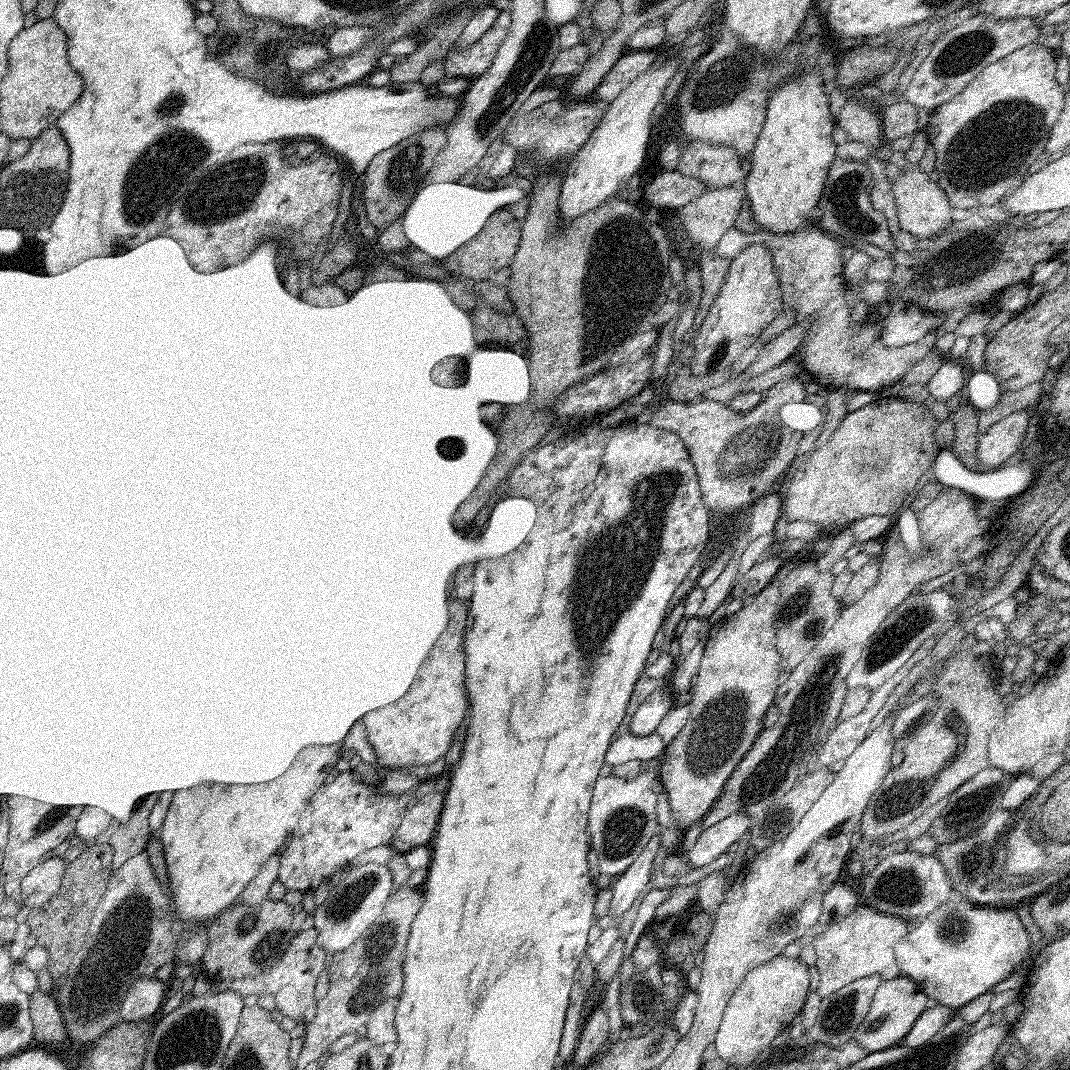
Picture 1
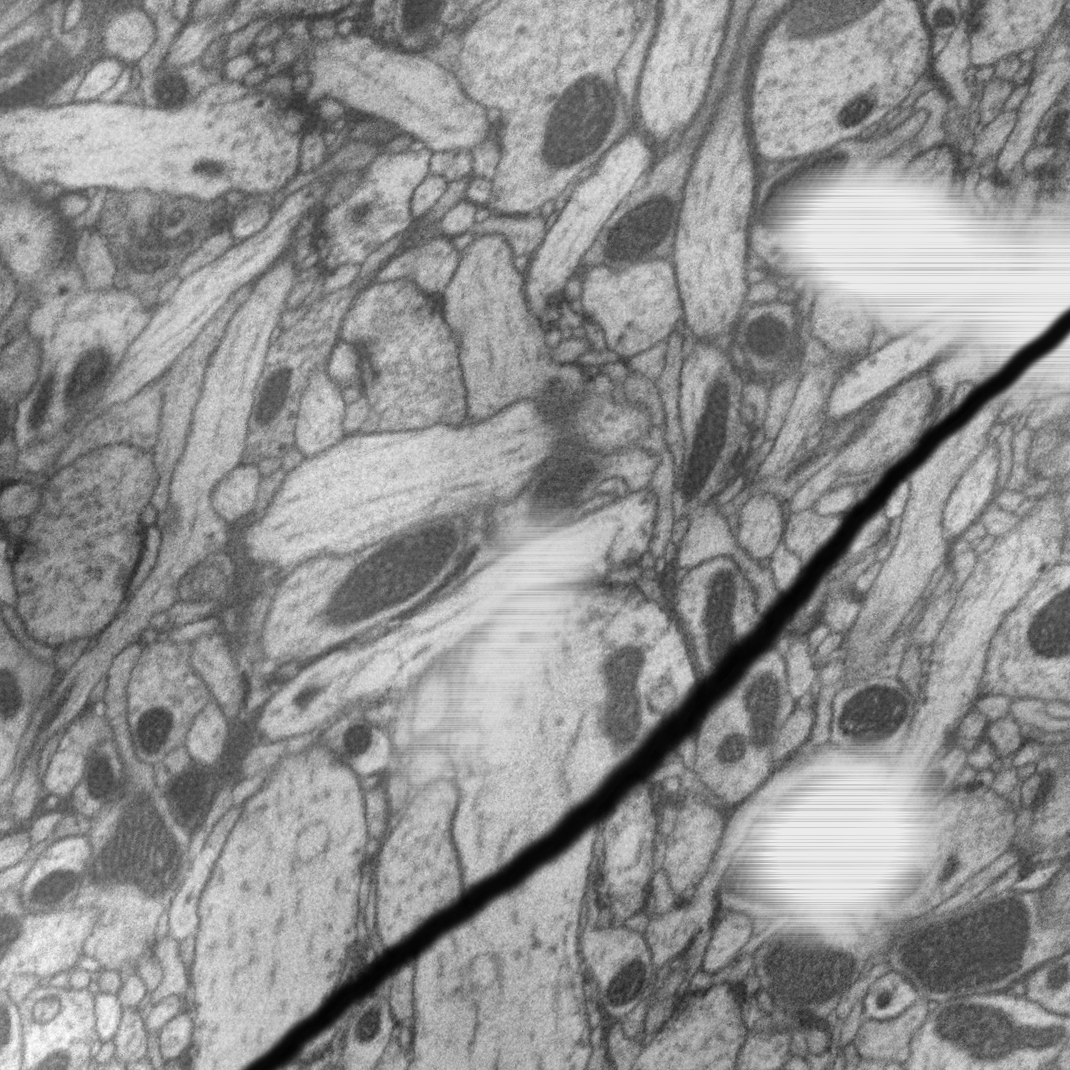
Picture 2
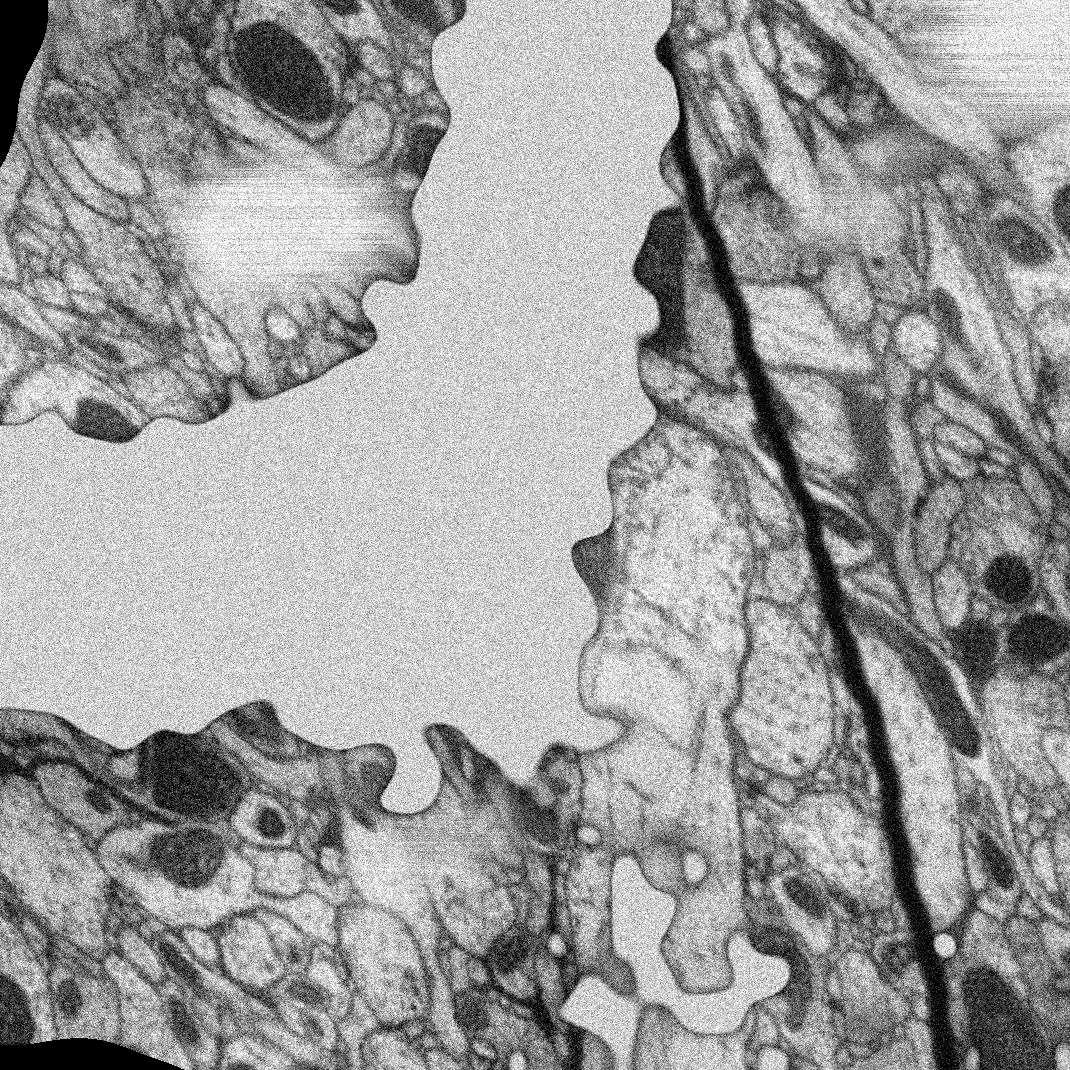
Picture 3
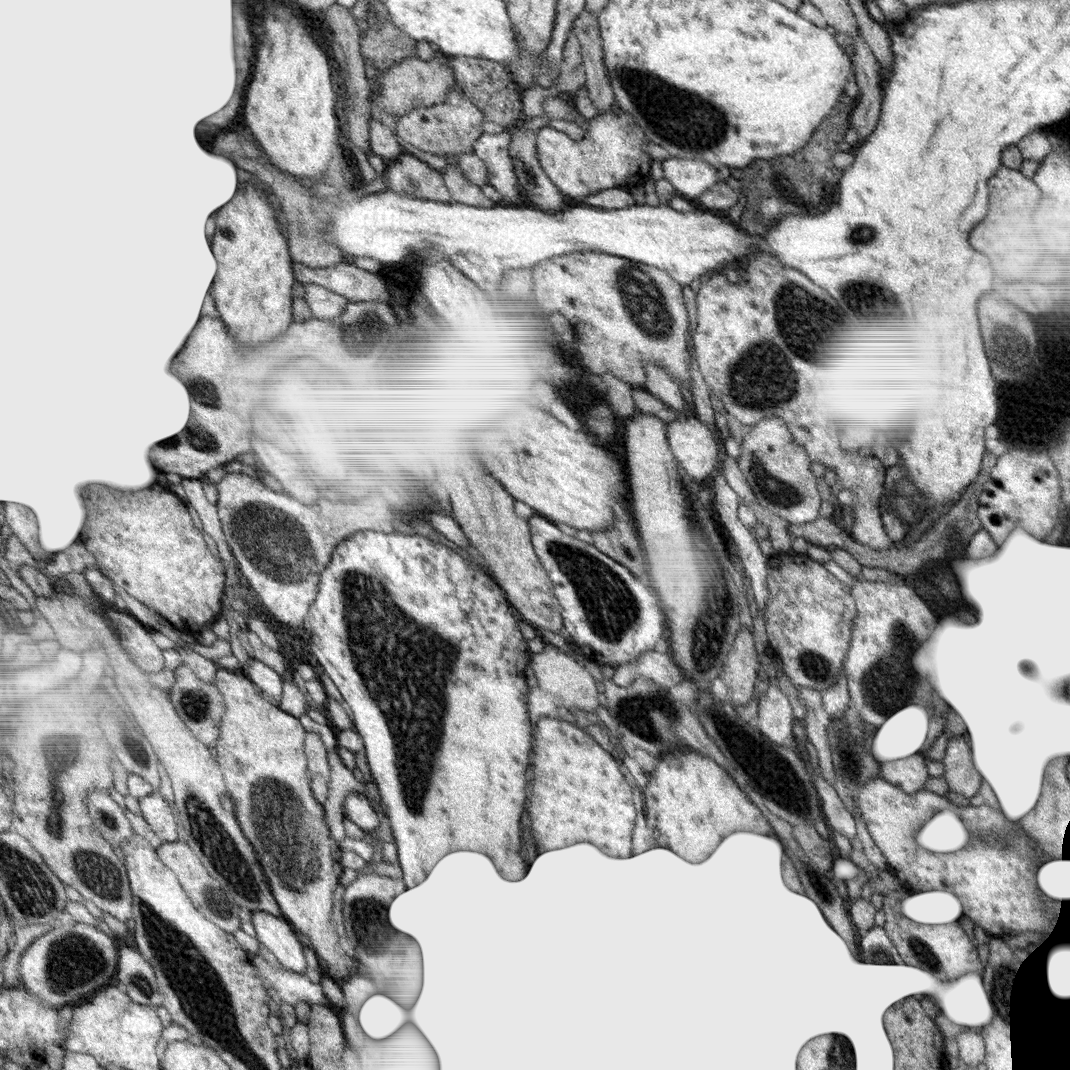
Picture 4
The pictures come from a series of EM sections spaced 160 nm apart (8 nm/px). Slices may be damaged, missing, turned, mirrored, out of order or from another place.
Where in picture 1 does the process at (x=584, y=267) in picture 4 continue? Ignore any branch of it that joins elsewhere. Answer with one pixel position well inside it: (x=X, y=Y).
(x=392, y=175)

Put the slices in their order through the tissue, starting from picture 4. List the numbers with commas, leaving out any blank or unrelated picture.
4, 1, 3, 2

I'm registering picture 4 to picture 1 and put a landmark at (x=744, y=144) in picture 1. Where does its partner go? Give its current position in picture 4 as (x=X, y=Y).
(x=302, y=235)

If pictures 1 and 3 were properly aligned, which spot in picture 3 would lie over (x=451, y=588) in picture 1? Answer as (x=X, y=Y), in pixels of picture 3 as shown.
(x=764, y=593)

